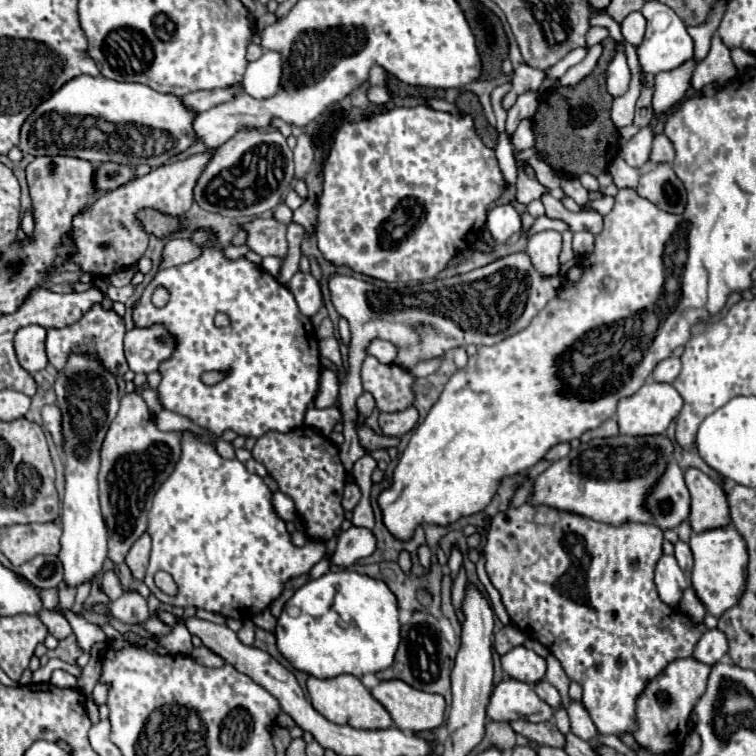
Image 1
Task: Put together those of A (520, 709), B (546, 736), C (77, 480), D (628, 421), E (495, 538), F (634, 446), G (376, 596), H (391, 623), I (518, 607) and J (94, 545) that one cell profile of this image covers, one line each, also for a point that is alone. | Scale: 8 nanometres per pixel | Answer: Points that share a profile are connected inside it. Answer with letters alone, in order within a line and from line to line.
A
B
C J
D
E I
F
G H

